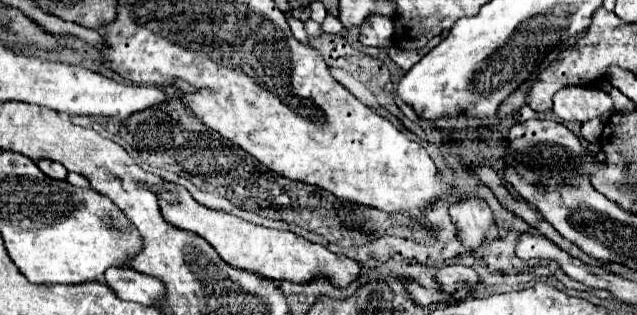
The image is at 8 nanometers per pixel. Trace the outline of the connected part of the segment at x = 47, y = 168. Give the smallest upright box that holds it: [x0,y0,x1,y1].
[35,160,67,180]

